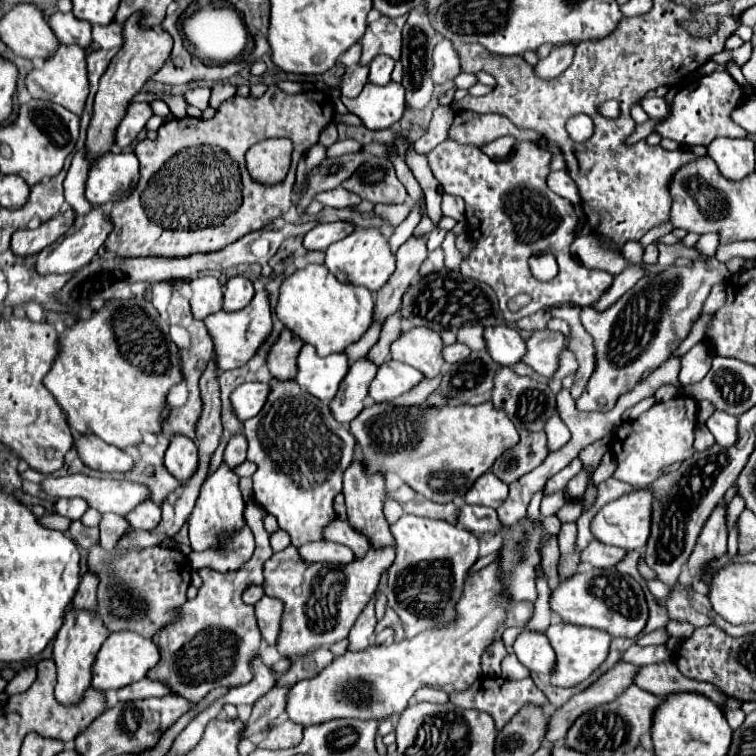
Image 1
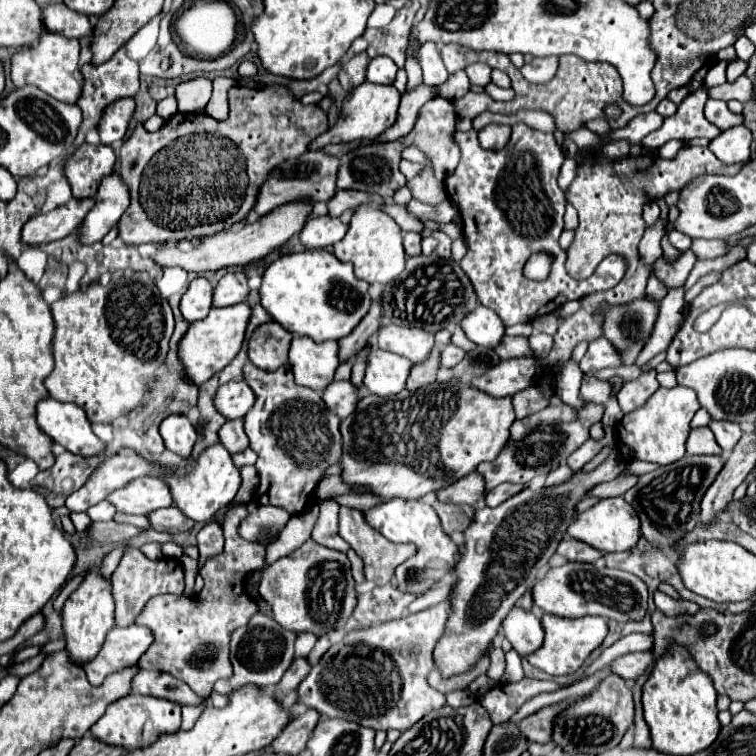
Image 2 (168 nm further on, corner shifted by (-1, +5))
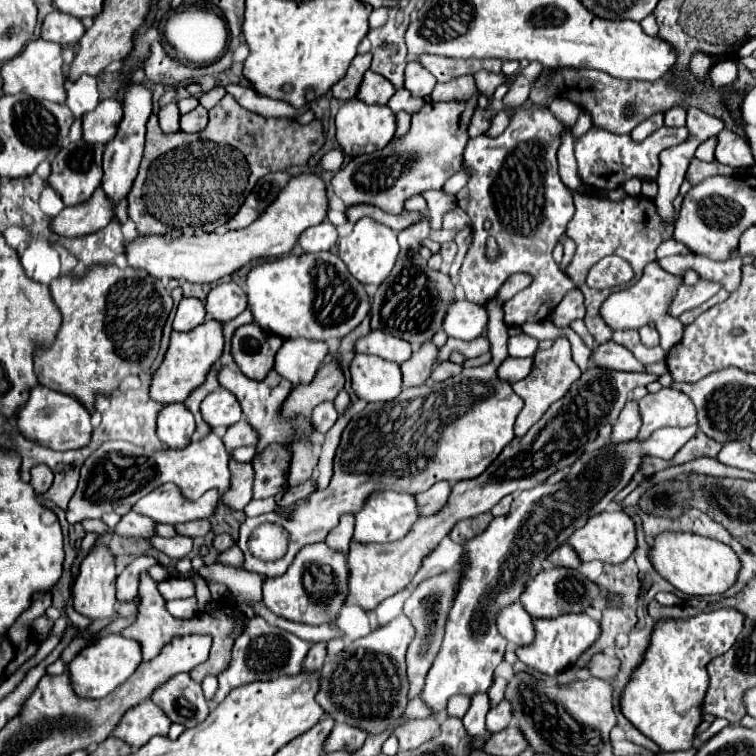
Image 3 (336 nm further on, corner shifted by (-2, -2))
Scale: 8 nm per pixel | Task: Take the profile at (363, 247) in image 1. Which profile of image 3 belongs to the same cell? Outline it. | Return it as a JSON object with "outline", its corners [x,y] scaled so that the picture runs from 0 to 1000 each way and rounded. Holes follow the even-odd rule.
{"outline":[[[480,288],[480,291],[475,291],[470,296],[470,302],[467,302],[467,307],[462,312],[451,315],[446,339],[456,347],[462,360],[478,376],[496,376],[496,378],[501,378],[517,362],[517,354],[522,352],[522,344],[528,339],[525,310],[517,302],[512,302],[509,296],[501,296],[499,291]]]}

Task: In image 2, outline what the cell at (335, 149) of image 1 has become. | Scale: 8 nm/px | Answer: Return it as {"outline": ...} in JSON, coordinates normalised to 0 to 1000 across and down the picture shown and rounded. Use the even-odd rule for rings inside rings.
{"outline":[[[553,112],[550,118],[534,123],[532,134],[529,134],[529,152],[526,152],[524,163],[516,171],[511,171],[511,176],[503,184],[497,184],[497,187],[524,187],[524,184],[540,179],[545,173],[550,157],[553,157],[556,142],[566,131],[571,131],[574,126],[577,126],[574,118],[563,115],[563,112]]]}

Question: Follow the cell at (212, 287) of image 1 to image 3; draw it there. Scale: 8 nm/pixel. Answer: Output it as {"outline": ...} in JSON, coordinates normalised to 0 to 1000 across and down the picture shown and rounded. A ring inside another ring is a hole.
{"outline":[[[242,394],[237,399],[229,434],[237,439],[250,439],[271,423],[271,399],[263,394]]]}

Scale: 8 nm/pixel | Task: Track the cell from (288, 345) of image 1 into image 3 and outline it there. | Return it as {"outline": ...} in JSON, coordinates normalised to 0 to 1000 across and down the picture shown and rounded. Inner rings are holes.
{"outline":[[[327,429],[313,434],[306,466],[319,492],[335,503],[348,503],[364,481],[364,468],[372,460],[374,447],[351,439],[343,429]]]}

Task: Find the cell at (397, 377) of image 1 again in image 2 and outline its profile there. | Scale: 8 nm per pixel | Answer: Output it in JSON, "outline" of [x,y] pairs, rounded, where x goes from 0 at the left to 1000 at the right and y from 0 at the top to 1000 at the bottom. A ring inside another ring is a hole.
{"outline":[[[492,459],[484,478],[481,509],[489,515],[489,520],[503,525],[524,522],[537,512],[542,483],[545,480],[537,478],[537,472]]]}

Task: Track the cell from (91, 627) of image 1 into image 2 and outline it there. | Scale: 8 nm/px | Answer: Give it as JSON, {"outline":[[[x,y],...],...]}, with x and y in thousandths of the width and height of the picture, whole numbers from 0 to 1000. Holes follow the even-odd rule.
{"outline":[[[116,753],[106,776],[90,790],[85,800],[85,843],[87,843],[87,861],[93,864],[95,874],[108,880],[130,866],[138,843],[151,829],[151,792],[146,779],[146,766],[140,766],[130,753]]]}

